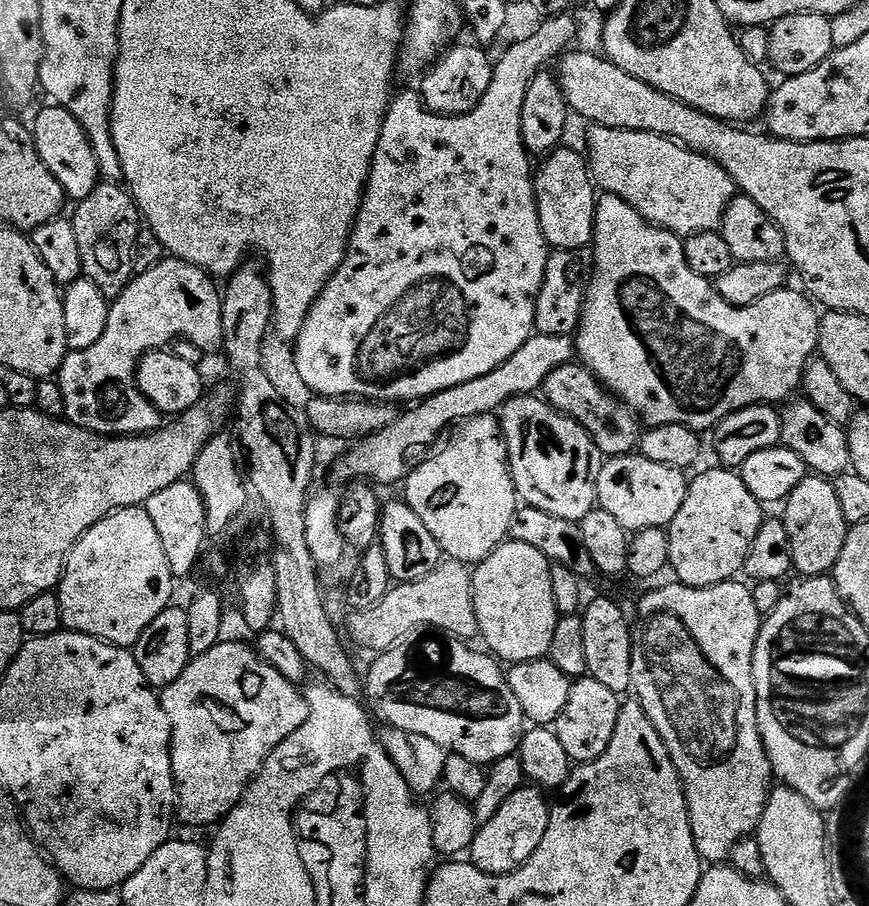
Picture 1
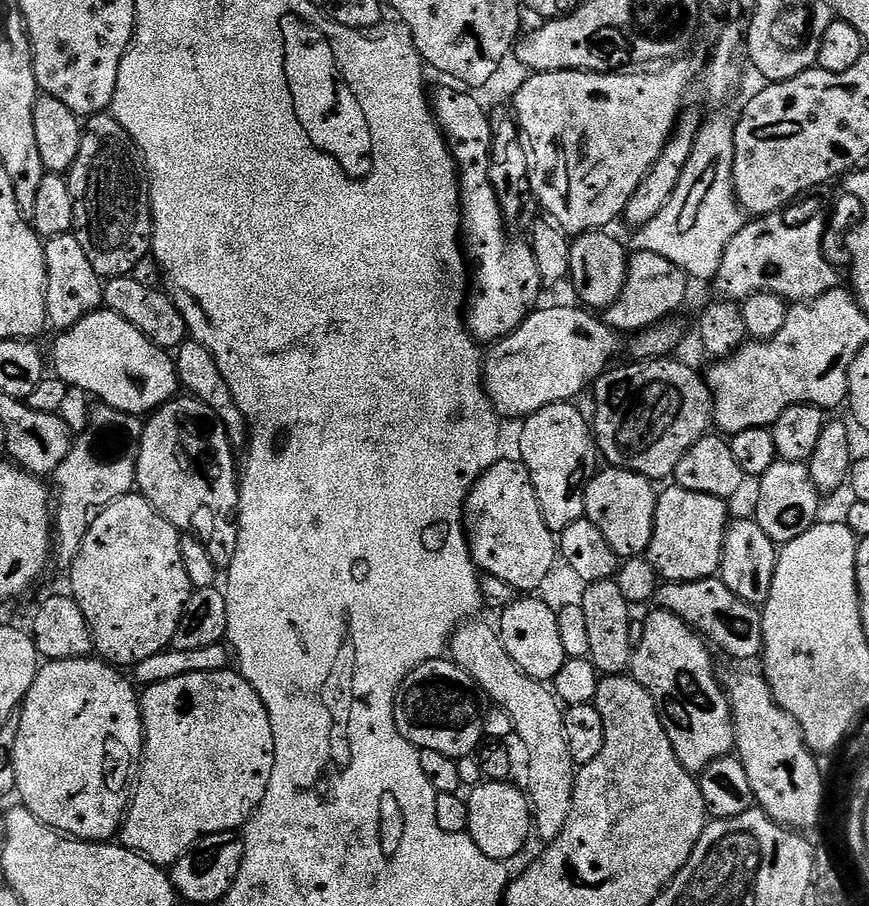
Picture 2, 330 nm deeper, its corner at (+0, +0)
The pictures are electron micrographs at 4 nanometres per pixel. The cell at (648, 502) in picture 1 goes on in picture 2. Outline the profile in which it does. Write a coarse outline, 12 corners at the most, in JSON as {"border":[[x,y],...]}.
{"border":[[597,471],[585,517],[621,558],[647,553],[656,529],[653,481]]}

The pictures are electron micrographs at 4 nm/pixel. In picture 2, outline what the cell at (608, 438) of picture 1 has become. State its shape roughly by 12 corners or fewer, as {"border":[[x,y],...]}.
{"border":[[676,358],[594,382],[594,440],[659,482],[714,424],[708,381]]}

